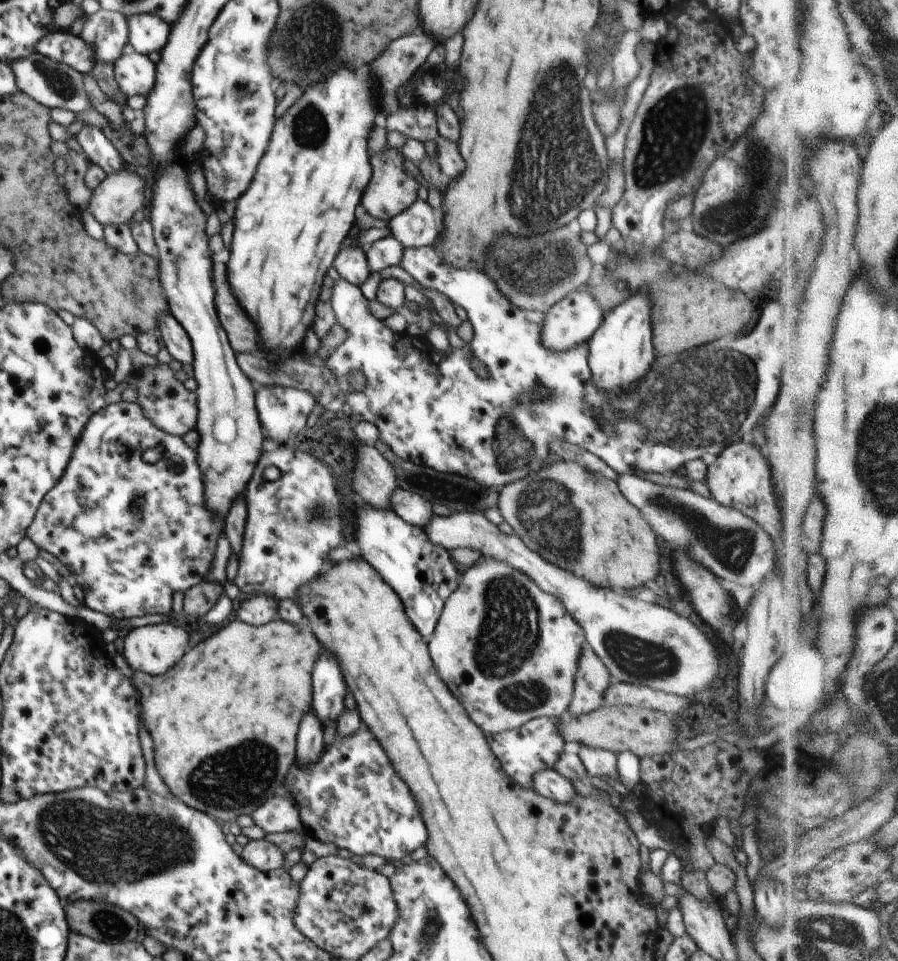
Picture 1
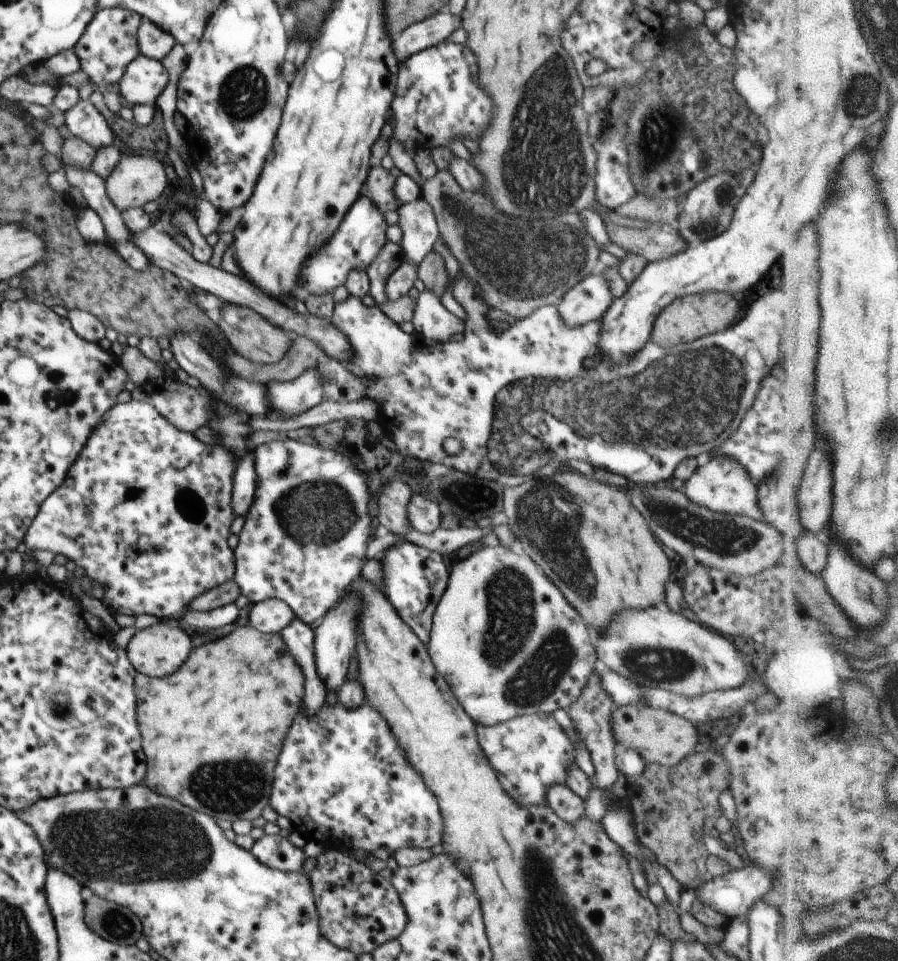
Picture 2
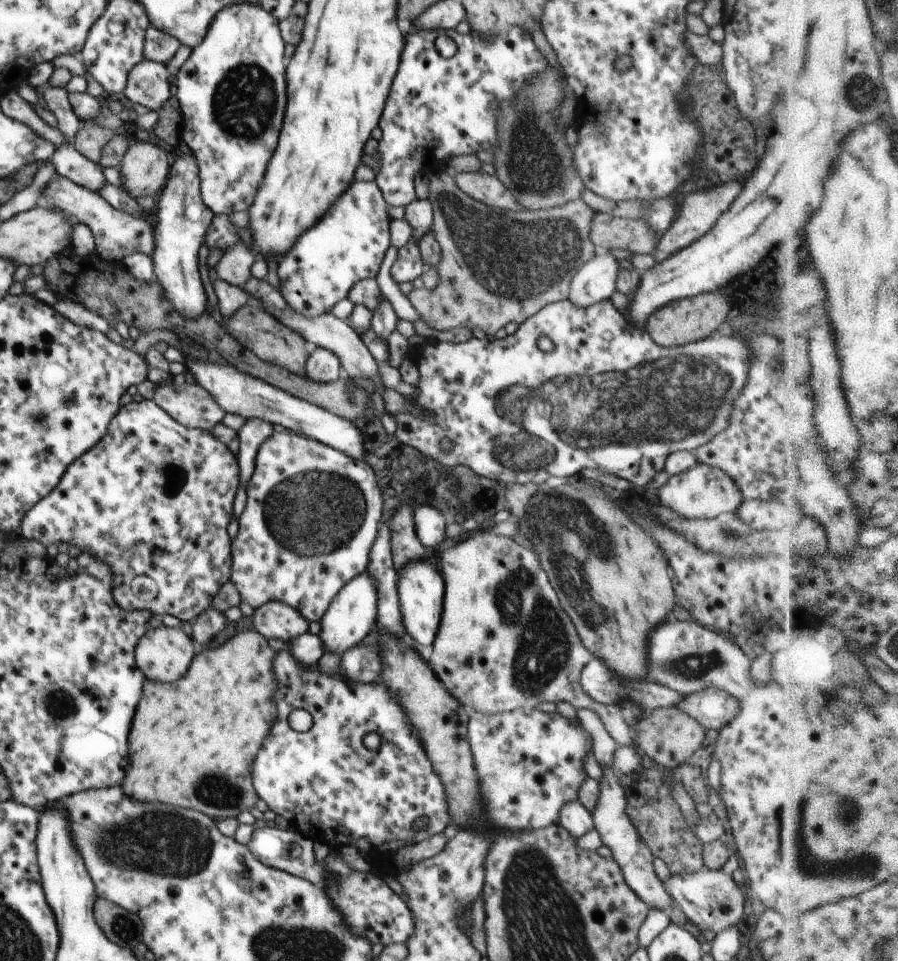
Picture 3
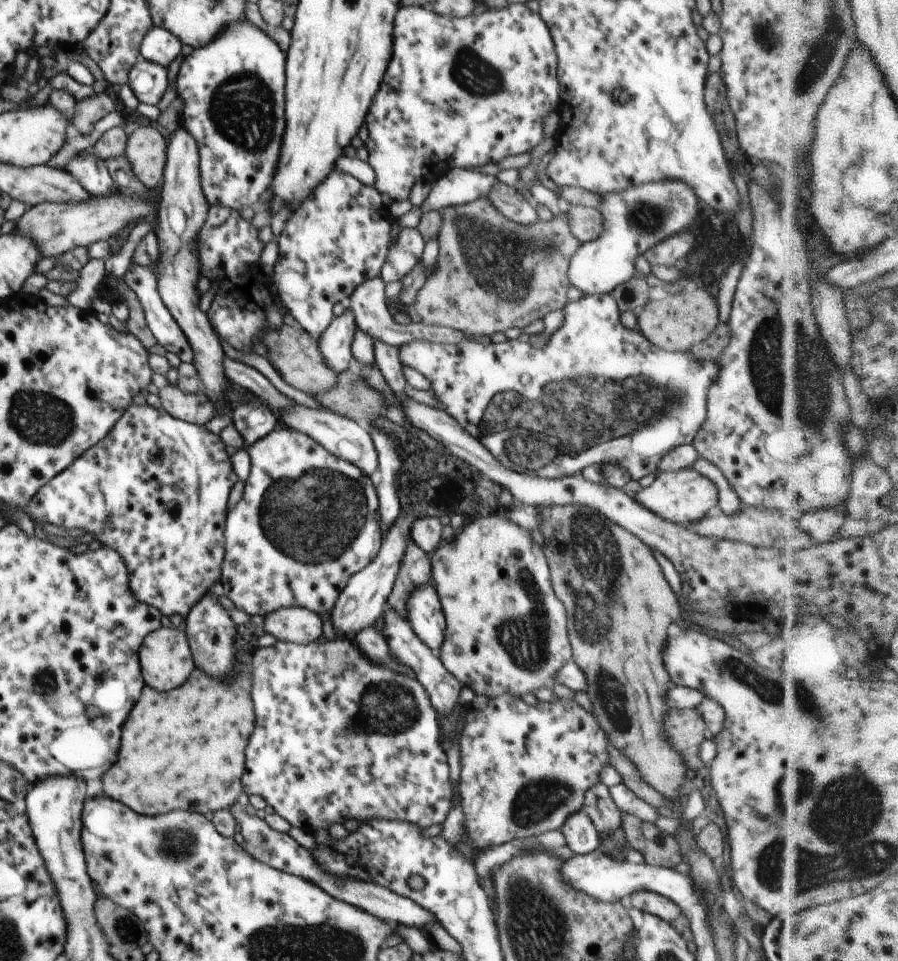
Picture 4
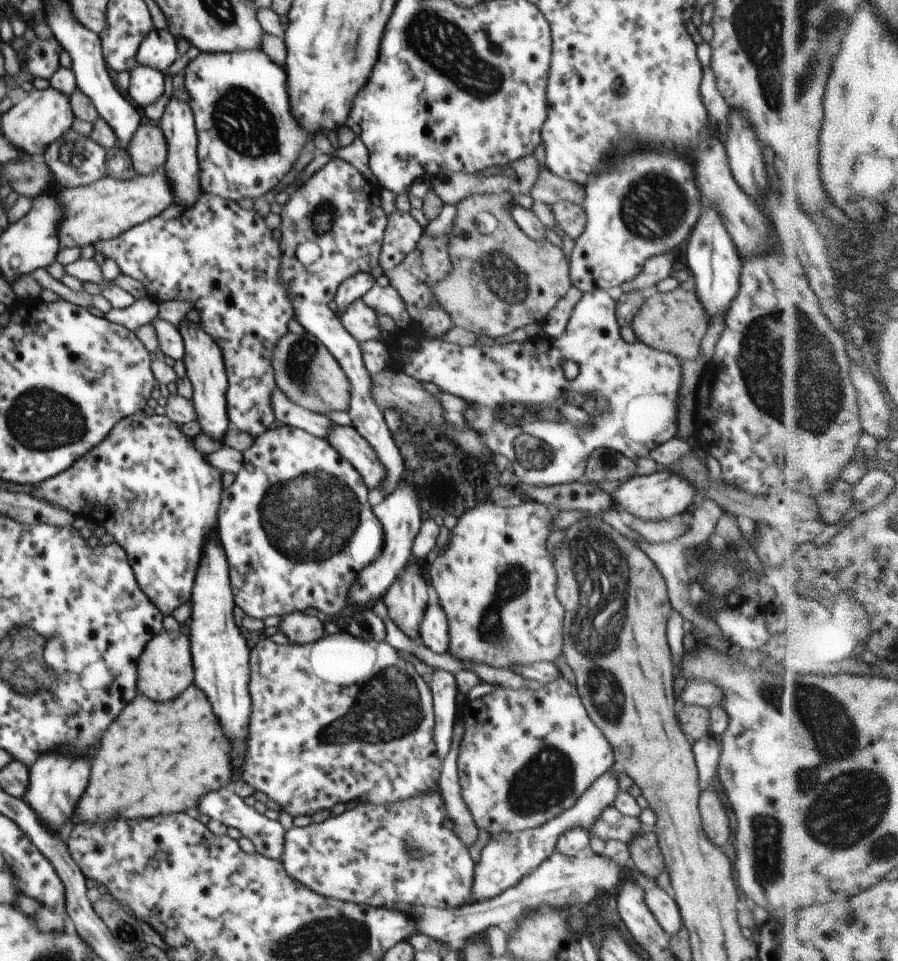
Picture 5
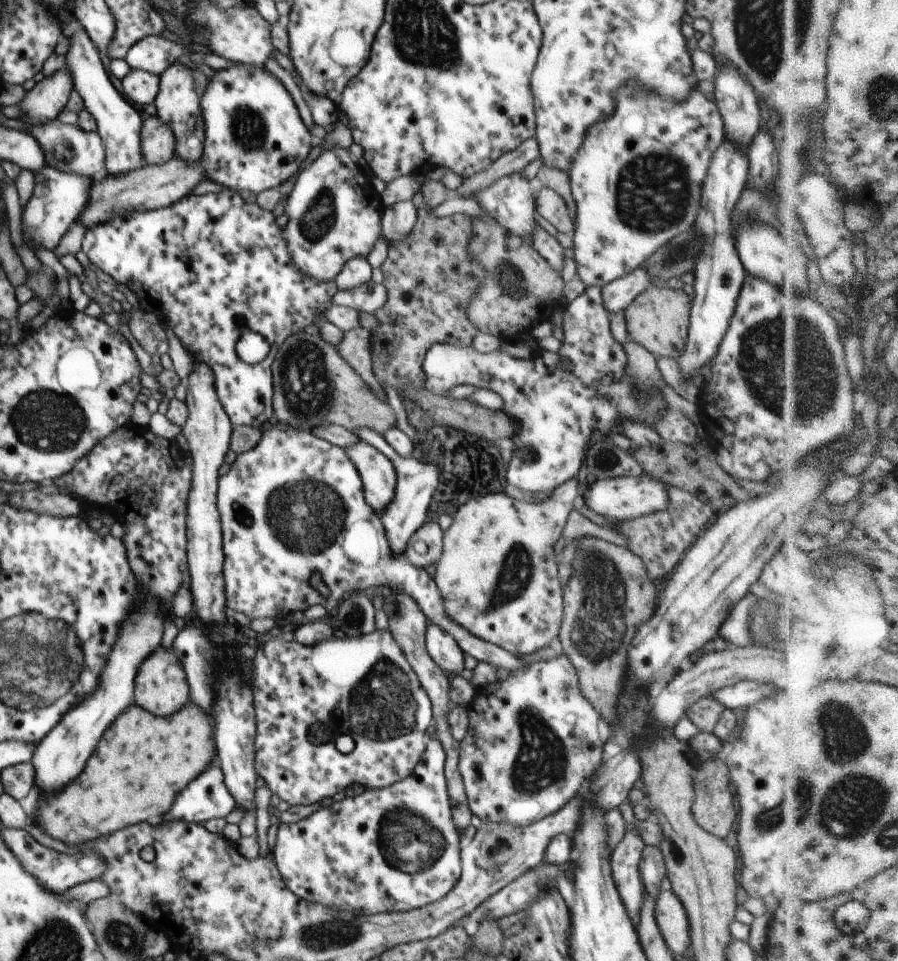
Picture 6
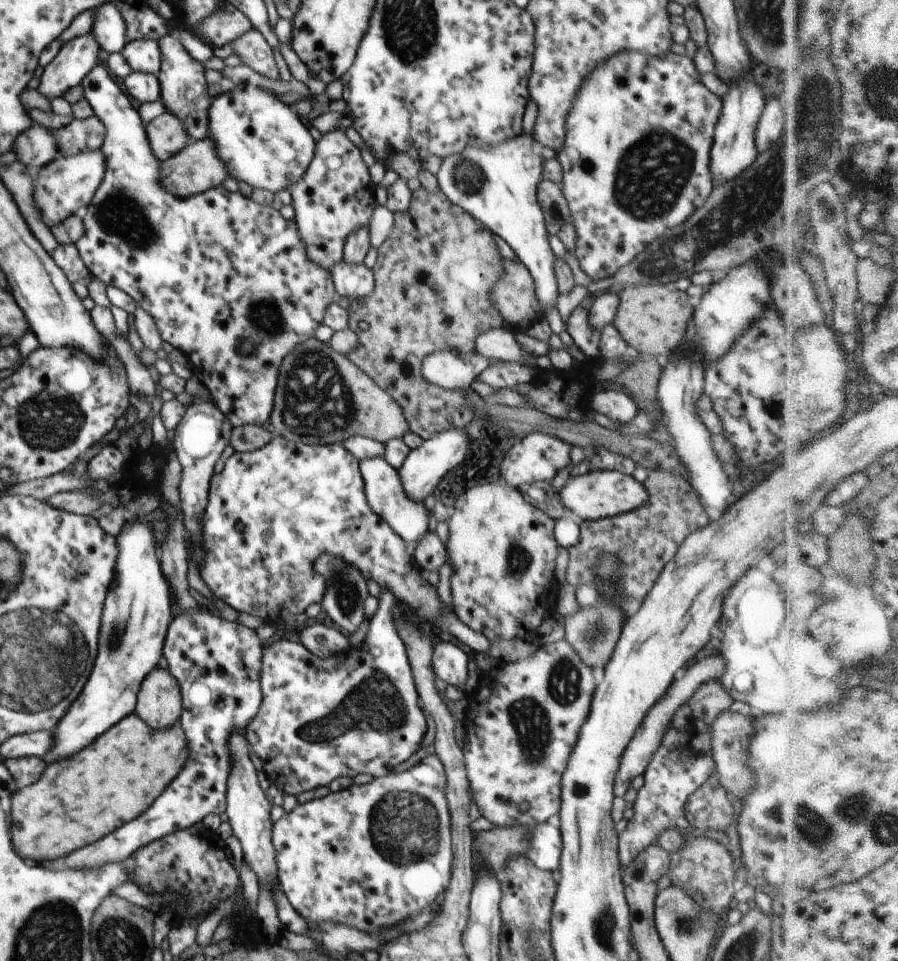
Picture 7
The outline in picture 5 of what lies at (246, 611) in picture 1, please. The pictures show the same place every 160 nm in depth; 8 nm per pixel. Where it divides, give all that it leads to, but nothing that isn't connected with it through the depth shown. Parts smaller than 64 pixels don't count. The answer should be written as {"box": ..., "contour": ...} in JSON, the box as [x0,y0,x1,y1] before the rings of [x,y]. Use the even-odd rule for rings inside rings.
{"box":[278,611,331,645],"contour":[[[298,611],[284,615],[278,627],[290,643],[298,645],[319,641],[331,629],[318,617]]]}

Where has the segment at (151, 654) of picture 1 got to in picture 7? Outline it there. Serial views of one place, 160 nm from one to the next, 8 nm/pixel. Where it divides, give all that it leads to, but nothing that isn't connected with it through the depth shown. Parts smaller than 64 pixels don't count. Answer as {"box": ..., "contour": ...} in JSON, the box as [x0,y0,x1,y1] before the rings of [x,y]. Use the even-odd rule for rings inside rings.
{"box":[136,668,182,728],"contour":[[[153,668],[140,685],[136,714],[152,728],[168,728],[178,722],[182,709],[176,677],[168,669]]]}

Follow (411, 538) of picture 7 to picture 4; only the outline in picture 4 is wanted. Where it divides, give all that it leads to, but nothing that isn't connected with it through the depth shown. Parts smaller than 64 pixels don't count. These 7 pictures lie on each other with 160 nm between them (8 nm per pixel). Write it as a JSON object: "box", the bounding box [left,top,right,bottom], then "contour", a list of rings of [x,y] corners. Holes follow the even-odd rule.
{"box":[271,403,379,477],"contour":[[[295,403],[289,409],[280,409],[276,414],[271,410],[279,424],[296,429],[298,432],[310,435],[318,444],[321,444],[330,454],[336,455],[338,458],[355,464],[360,470],[370,477],[370,475],[379,467],[379,458],[368,428],[363,424],[357,423],[355,420],[348,419],[328,409],[309,408],[308,406]]]}

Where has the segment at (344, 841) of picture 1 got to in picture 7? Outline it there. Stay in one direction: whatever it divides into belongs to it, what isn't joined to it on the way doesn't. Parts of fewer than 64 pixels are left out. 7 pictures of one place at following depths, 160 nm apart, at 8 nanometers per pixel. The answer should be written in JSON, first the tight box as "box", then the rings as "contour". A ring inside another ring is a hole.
{"box":[245,589,426,797],"contour":[[[382,589],[382,594],[378,600],[379,608],[374,617],[369,620],[369,628],[365,639],[357,648],[350,647],[347,653],[340,653],[321,659],[312,654],[302,643],[278,640],[268,644],[268,646],[263,646],[260,671],[262,702],[256,716],[246,726],[245,735],[252,750],[254,750],[254,754],[262,760],[263,769],[269,781],[284,795],[290,794],[290,796],[297,797],[300,792],[314,790],[318,786],[328,786],[332,780],[336,780],[340,776],[353,777],[358,776],[358,774],[370,774],[374,779],[376,777],[385,777],[392,774],[394,766],[406,762],[414,752],[421,748],[422,739],[426,732],[426,716],[424,716],[424,712],[418,706],[419,694],[415,685],[411,664],[407,657],[404,643],[395,629],[392,618],[392,606],[394,606],[397,600],[388,589]],[[330,704],[336,704],[336,708],[330,710]]]}

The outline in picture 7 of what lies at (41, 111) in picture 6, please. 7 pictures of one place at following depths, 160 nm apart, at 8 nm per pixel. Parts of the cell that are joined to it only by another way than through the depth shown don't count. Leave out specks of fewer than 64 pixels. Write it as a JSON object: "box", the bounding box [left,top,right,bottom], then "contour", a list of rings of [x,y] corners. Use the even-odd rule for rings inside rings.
{"box":[36,33,100,100],"contour":[[[92,33],[85,34],[81,37],[76,37],[70,42],[64,43],[56,58],[44,67],[43,74],[40,79],[40,84],[36,89],[42,96],[48,100],[62,97],[72,87],[80,85],[82,79],[92,70],[92,67],[98,63],[98,54],[100,54],[99,44],[92,36]]]}

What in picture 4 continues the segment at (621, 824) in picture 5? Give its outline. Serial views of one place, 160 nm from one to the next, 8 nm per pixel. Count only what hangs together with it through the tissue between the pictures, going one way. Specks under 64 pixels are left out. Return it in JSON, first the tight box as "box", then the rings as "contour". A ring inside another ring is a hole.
{"box":[582,783,620,838],"contour":[[[596,783],[585,792],[582,810],[590,817],[594,823],[600,838],[604,833],[614,833],[620,829],[620,810],[611,797],[609,788],[604,783]]]}

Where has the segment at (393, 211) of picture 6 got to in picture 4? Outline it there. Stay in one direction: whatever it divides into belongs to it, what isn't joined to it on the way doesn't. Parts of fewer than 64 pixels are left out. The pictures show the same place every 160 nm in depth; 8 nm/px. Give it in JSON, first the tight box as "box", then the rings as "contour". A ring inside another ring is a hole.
{"box":[380,229,425,282],"contour":[[[400,229],[398,240],[391,244],[380,276],[388,282],[401,281],[422,260],[425,240],[418,229]]]}

